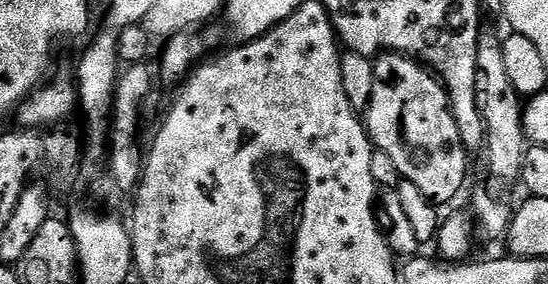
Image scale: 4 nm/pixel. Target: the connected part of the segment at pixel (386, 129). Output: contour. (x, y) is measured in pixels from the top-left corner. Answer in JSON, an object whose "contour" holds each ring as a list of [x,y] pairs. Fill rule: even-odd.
{"contour":[[[396,52],[380,55],[373,63],[373,71],[375,84],[363,118],[370,142],[391,156],[402,179],[415,184],[423,196],[435,204],[451,201],[465,186],[470,155],[459,136],[441,79],[417,59]]]}

